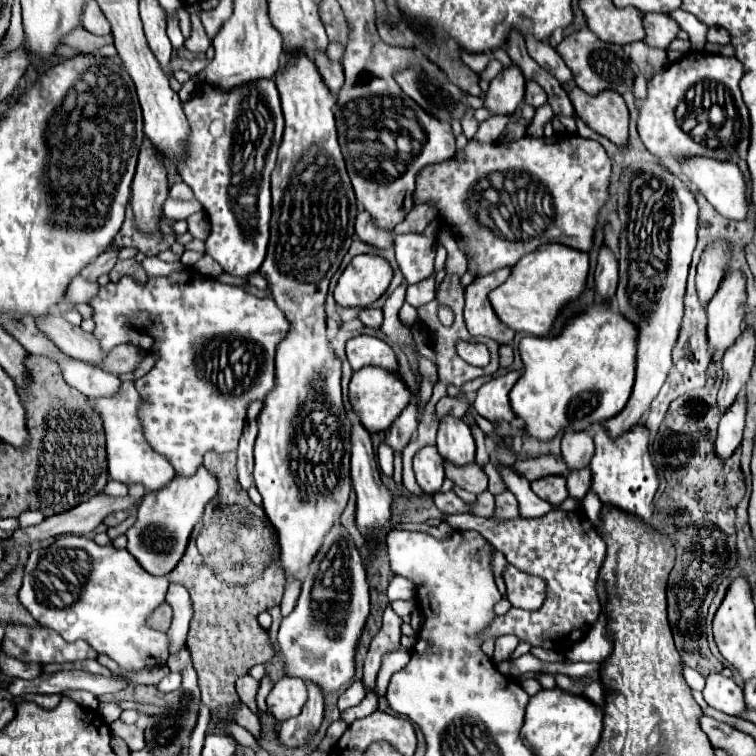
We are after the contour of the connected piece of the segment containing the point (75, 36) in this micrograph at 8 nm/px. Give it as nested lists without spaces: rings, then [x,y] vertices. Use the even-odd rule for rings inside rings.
[[[78,27],[78,29],[74,29],[70,35],[66,35],[66,39],[64,39],[62,43],[70,45],[70,47],[76,47],[76,49],[80,49],[80,51],[92,53],[92,51],[98,51],[102,45],[112,43],[112,35],[96,37],[96,35],[88,33],[84,27]]]

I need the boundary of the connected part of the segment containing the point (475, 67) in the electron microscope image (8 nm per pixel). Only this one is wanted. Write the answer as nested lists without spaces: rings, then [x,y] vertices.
[[[462,51],[462,61],[464,61],[472,71],[482,73],[482,71],[486,69],[486,65],[490,63],[490,57],[488,57],[486,53],[482,53],[482,55],[468,55],[468,53]]]

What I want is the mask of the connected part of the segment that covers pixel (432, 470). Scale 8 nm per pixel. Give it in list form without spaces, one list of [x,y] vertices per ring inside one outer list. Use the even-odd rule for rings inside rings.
[[[428,445],[414,455],[414,473],[416,473],[418,485],[422,487],[424,493],[434,495],[442,487],[444,459],[440,457],[440,453],[434,445]]]

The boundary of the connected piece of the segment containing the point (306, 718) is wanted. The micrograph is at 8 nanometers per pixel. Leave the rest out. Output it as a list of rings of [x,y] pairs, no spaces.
[[[306,681],[306,685],[308,685],[308,701],[306,701],[302,713],[292,717],[292,719],[288,719],[288,721],[284,721],[280,725],[278,739],[280,739],[280,745],[284,745],[288,749],[306,747],[308,741],[320,729],[322,719],[324,719],[324,697],[322,697],[322,691],[314,683]]]

